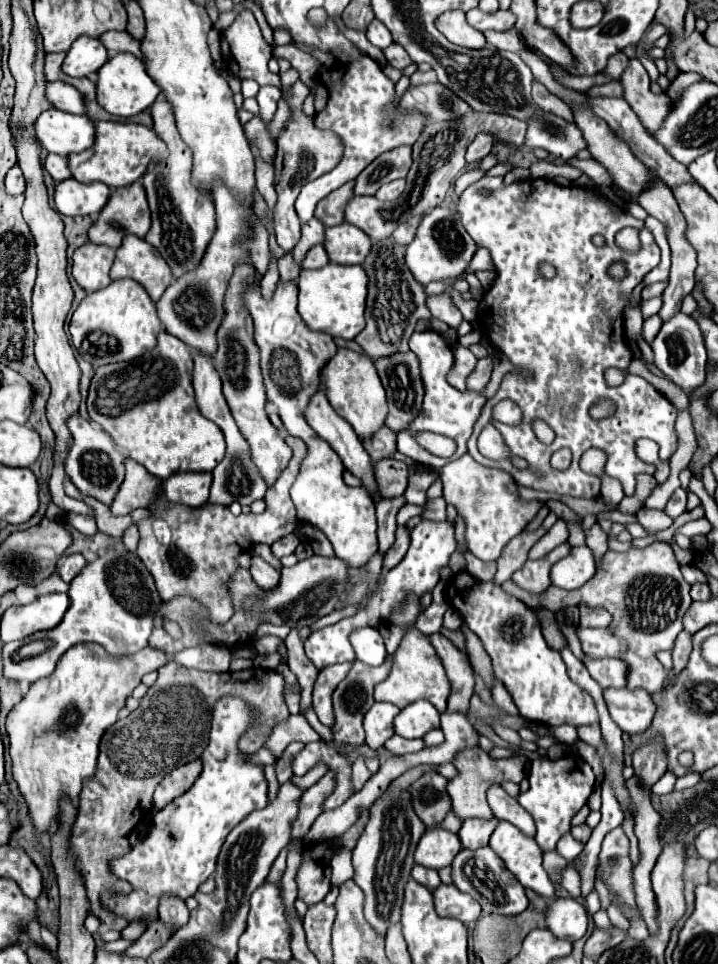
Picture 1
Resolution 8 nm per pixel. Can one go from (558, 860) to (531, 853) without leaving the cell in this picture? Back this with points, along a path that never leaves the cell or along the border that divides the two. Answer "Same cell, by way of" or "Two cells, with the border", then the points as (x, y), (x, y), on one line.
Two cells, with the border (543, 852), (543, 866), (546, 868), (546, 871), (548, 872), (550, 879), (553, 881), (553, 884), (557, 886)

